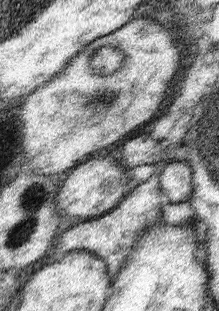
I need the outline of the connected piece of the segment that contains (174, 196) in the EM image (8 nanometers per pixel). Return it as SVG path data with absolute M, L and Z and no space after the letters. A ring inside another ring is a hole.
M171 161L165 163L160 177L165 198L172 203L190 200L193 190L193 169L188 162Z

